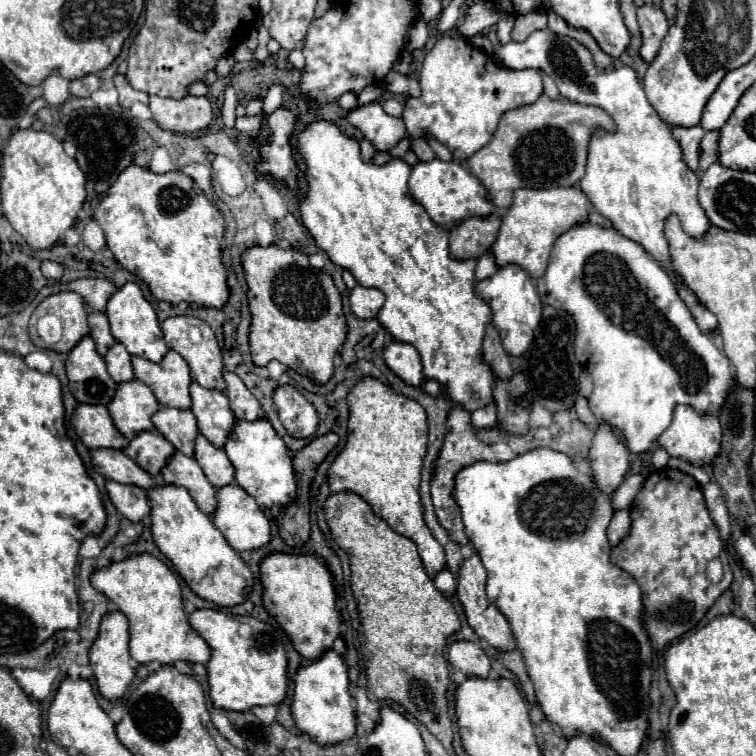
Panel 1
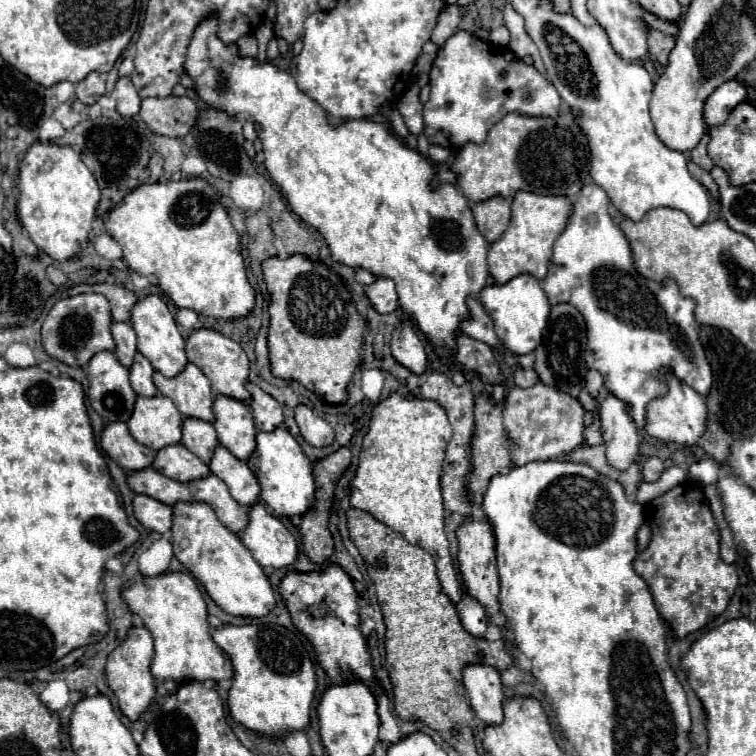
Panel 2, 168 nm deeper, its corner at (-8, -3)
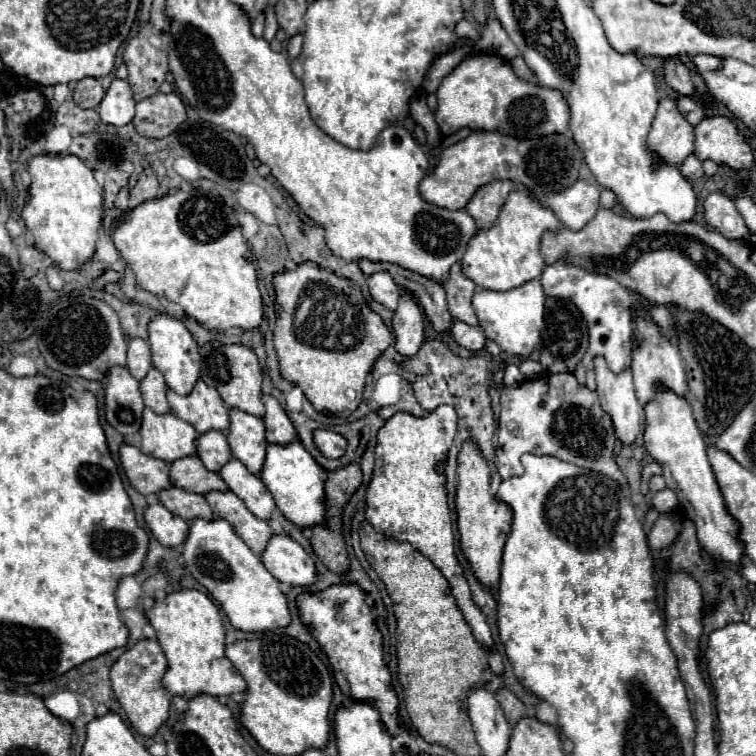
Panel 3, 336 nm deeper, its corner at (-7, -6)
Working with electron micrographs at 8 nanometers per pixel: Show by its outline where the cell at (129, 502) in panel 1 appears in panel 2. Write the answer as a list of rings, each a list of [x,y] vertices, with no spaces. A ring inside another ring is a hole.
[[[134,495],[132,499],[136,519],[150,531],[164,533],[172,525],[172,507],[160,503],[148,495]]]

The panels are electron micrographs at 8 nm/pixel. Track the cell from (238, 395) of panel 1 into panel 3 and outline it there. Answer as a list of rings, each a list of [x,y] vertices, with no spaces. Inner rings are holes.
[[[263,394],[263,402],[265,402],[265,426],[267,426],[267,442],[269,444],[279,444],[279,446],[287,446],[297,438],[297,432],[287,416],[287,412],[281,408],[279,400],[275,396]]]

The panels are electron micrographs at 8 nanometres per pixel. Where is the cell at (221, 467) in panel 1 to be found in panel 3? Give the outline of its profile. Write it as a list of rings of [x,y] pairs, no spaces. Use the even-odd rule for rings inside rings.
[[[229,460],[223,470],[219,472],[219,476],[225,480],[225,484],[229,486],[231,492],[235,492],[245,504],[247,508],[257,516],[257,518],[271,518],[275,506],[275,500],[271,496],[271,492],[267,490],[267,486],[261,482],[259,476],[251,474],[239,460]]]

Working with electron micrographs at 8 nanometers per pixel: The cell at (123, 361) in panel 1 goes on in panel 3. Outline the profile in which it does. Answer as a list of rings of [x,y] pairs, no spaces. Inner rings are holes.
[[[151,370],[145,380],[141,380],[141,394],[145,400],[145,406],[151,408],[155,414],[167,414],[169,412],[169,404],[167,404],[167,394],[169,386],[165,384],[165,378],[159,370]]]

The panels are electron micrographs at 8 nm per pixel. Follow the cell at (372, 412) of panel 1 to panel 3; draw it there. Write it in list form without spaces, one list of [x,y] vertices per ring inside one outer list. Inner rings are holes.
[[[439,406],[425,418],[415,418],[407,412],[397,412],[377,434],[375,472],[367,488],[365,516],[381,534],[413,544],[425,554],[447,578],[451,592],[463,612],[475,640],[485,648],[493,648],[493,638],[483,612],[471,600],[471,590],[463,568],[455,554],[453,520],[447,504],[445,474],[439,470],[447,462],[447,452],[457,432],[457,414],[451,406]]]

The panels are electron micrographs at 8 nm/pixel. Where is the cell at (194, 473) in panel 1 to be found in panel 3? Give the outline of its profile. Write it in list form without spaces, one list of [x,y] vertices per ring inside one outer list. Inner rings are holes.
[[[209,492],[205,500],[213,508],[215,516],[231,522],[235,532],[251,546],[251,550],[255,550],[255,554],[263,554],[267,542],[275,534],[265,520],[253,516],[233,492]]]

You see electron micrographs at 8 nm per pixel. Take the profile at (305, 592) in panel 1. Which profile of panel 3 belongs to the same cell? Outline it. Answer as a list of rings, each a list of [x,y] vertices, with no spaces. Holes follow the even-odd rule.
[[[357,584],[329,586],[319,594],[301,594],[297,598],[303,624],[321,644],[335,672],[341,692],[352,700],[371,700],[381,714],[391,736],[403,732],[399,722],[399,698],[391,686],[391,674],[383,662],[383,636],[375,624],[375,616],[365,602],[365,592]]]

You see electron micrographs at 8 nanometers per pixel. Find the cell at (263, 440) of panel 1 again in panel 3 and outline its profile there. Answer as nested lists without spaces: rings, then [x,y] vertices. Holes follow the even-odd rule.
[[[291,442],[287,446],[269,444],[267,446],[267,460],[261,470],[261,480],[269,488],[275,498],[277,508],[283,516],[301,528],[313,528],[317,524],[325,524],[325,478],[327,472],[315,462],[315,458],[303,448],[301,442]]]

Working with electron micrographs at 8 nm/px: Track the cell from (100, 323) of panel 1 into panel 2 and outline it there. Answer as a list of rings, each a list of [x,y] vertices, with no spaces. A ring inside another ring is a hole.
[[[112,323],[110,325],[110,333],[114,337],[114,355],[116,359],[124,365],[124,367],[130,367],[132,365],[132,359],[134,359],[134,353],[136,353],[136,333],[132,329],[130,323]]]

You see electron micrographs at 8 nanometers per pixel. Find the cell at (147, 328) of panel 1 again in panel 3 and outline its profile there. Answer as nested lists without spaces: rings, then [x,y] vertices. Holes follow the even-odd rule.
[[[167,314],[155,316],[149,322],[149,344],[151,344],[151,352],[153,352],[153,366],[165,376],[167,386],[181,396],[191,394],[195,382],[201,378],[201,370],[199,370],[201,354],[199,354],[199,346],[195,342],[193,334],[185,328],[185,324]]]

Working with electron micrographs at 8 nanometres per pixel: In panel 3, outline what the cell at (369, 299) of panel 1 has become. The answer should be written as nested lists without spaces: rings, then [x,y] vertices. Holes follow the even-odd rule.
[[[375,272],[369,276],[367,280],[367,286],[369,286],[369,292],[371,296],[381,302],[383,306],[387,306],[389,310],[395,310],[397,308],[397,302],[399,302],[399,286],[393,282],[391,274],[389,272]]]

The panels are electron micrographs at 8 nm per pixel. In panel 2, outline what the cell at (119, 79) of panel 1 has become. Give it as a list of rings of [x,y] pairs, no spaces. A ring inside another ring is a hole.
[[[120,77],[118,79],[118,83],[116,83],[114,91],[112,91],[112,97],[118,101],[116,111],[120,115],[124,115],[124,117],[132,117],[132,115],[136,115],[140,111],[142,99],[140,99],[136,87],[132,85],[130,77]]]

